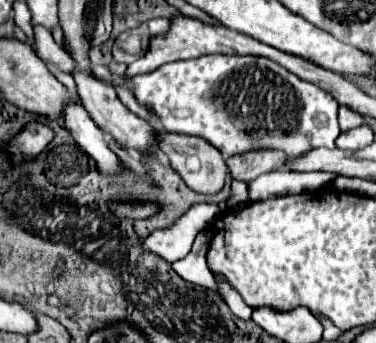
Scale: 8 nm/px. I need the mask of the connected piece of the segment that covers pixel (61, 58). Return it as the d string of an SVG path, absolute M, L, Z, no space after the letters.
M43 25L33 27L33 37L35 37L35 49L33 51L43 63L53 63L59 71L69 73L69 75L75 71L75 61L67 55L67 51L63 51L55 43L53 35Z

